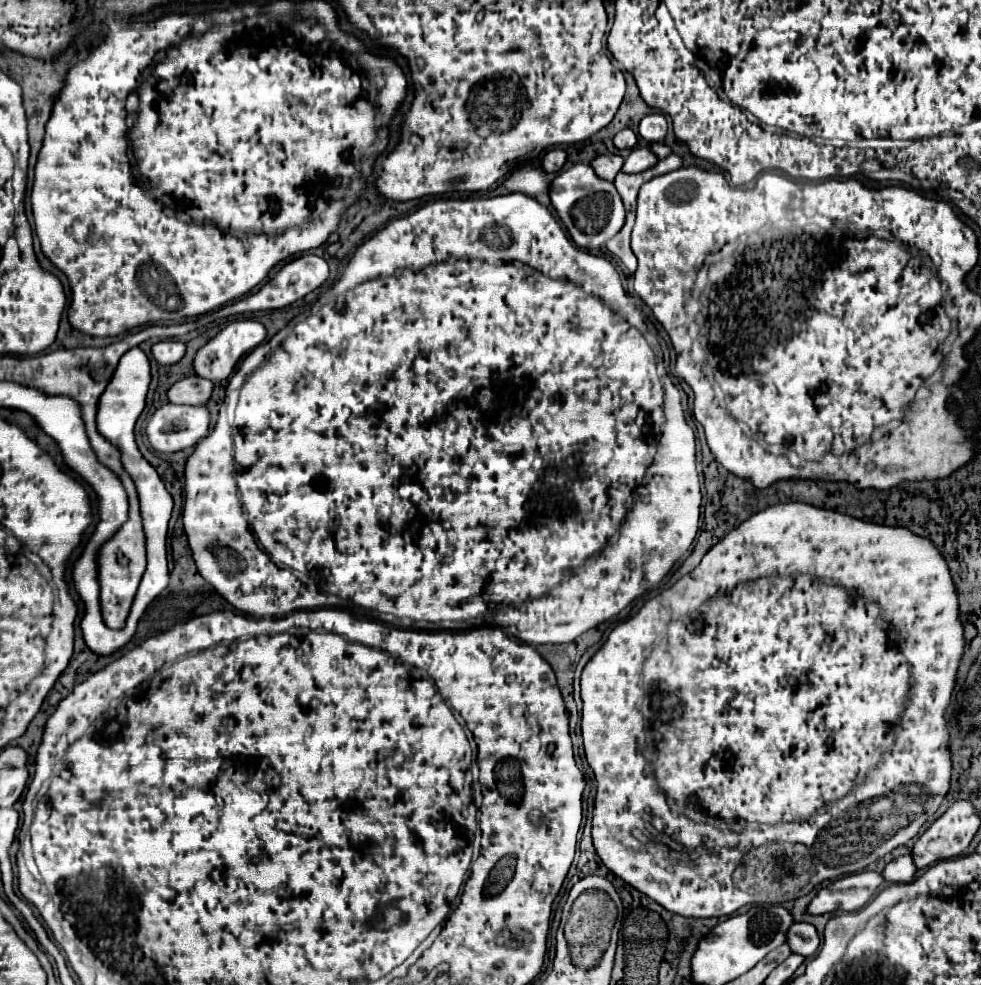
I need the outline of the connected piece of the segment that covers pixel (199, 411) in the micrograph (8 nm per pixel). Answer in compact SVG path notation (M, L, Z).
M165 404L151 414L145 432L157 452L177 452L207 436L209 412L205 406Z

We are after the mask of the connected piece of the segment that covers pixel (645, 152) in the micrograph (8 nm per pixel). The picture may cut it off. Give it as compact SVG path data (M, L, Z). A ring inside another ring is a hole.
M635 148L625 156L623 172L627 172L627 174L643 172L643 170L651 168L655 162L657 162L657 156L649 148Z

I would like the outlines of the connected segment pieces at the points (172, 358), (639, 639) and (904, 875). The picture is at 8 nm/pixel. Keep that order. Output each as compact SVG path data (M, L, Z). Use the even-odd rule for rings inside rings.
M159 340L151 348L157 364L175 364L185 354L185 344L179 340Z
M801 502L775 504L775 506L769 506L769 508L761 510L761 512L757 512L757 514L751 516L749 520L745 520L739 528L731 530L719 544L715 544L715 546L703 556L703 560L699 562L699 566L697 566L695 570L691 570L691 572L689 572L687 576L683 576L677 584L673 584L671 588L663 590L663 592L657 594L655 598L647 600L647 602L643 604L643 608L641 608L633 618L629 618L627 622L615 626L613 632L609 634L607 642L605 642L605 644L597 650L597 654L587 662L587 666L585 666L583 674L581 674L581 700L583 700L583 722L581 722L581 732L583 732L583 746L585 746L585 758L587 758L587 762L589 762L591 770L593 770L593 774L595 774L595 780L597 780L597 794L595 794L595 808L593 808L593 846L595 846L599 858L603 860L603 864L605 864L613 874L617 874L621 880L625 880L627 884L631 884L633 888L637 888L639 892L643 892L643 894L649 896L651 900L659 902L659 904L661 904L665 910L669 910L669 912L675 912L675 914L681 914L681 916L691 916L691 918L713 918L713 916L719 918L719 916L729 916L729 914L737 912L741 906L749 904L751 900L759 900L757 896L773 896L773 904L801 898L801 896L809 894L817 884L821 884L821 882L825 882L825 880L833 880L833 878L837 878L837 876L845 876L845 874L851 874L851 872L859 872L859 870L863 870L865 866L869 866L871 862L875 862L877 858L881 858L881 856L885 856L887 852L891 852L893 848L897 848L897 846L905 844L907 840L911 840L911 838L919 832L919 828L937 812L937 808L941 806L941 802L945 800L945 794L947 794L947 790L949 790L949 778L951 778L951 758L949 758L949 752L947 752L949 730L947 730L947 724L945 724L943 714L945 714L945 708L947 708L947 704L949 704L949 694L951 694L953 684L955 684L955 674L957 674L957 666L959 666L959 660L961 660L961 654L963 654L963 644L965 644L965 640L963 640L963 626L961 626L961 622L957 620L957 616L959 616L957 594L955 594L955 588L953 588L953 582L951 582L951 574L949 574L949 570L947 570L947 564L945 564L943 556L935 550L935 546L933 546L929 540L911 534L907 528L891 528L891 526L879 526L879 524L871 524L871 522L861 522L861 520L851 518L851 516L847 516L847 514L831 512L831 510L821 510L821 508L815 508L815 506L809 506L809 504L801 504ZM811 576L821 576L821 580L833 580L833 584L845 584L845 588L857 588L857 596L851 596L845 588L827 586L827 584L821 582L819 578L811 578ZM869 600L877 600L877 602L881 604L881 608L885 608L885 612L889 612L889 620L893 620L893 624L897 624L897 628L899 628L899 632L901 632L901 638L905 640L905 656L909 656L909 664L911 664L911 668L913 668L913 696L909 696L909 692L911 692L911 668L909 668L905 656L899 654L899 638L897 638L897 634L889 628L889 624L887 624L887 620L885 620L885 616L883 616L879 604L877 604L877 602L871 602L871 604L869 604ZM665 624L667 624L667 632L657 640L657 644L655 644L655 648L653 648L653 640L657 638L657 632L661 632L661 628L665 628ZM641 672L643 672L643 684L645 684L647 698L649 698L647 725L641 710L639 710L639 707L637 708L637 704L639 704L639 700L641 700L641 688L639 688ZM646 739L649 740L649 746L651 746L651 748L653 748L653 744L655 744L655 748L657 748L653 760L649 760L649 762L647 762L647 758L642 755L643 751L641 751L648 747ZM649 764L651 764L653 768L655 768L655 766L663 768L663 784L661 784L661 778L653 780L653 768L649 768ZM907 784L917 784L917 786L925 788L925 808L915 808L915 818L897 818L897 816L893 818L893 816L887 816L889 824L873 824L873 818L871 818L869 814L865 814L865 810L863 810L863 816L861 816L861 808L859 808L861 800L873 800L873 798L877 798L877 796L887 796L889 792L893 792L893 788L901 788L901 786L907 786ZM665 798L667 798L667 803L673 816L685 815L695 822L711 823L715 825L723 830L723 840L727 840L733 848L725 848L725 844L721 844L721 848L717 846L717 848L709 848L709 850L703 850L703 852L677 852L677 850L669 848L667 844L659 842L657 838L653 838L653 840L645 838L645 840L643 840L643 838L639 836L639 830L635 832L635 826L647 826L647 824L655 822L655 820L657 820L657 812L659 812L659 810L663 812L663 802L665 802Z
M899 856L883 868L881 876L885 882L899 884L899 882L909 882L915 876L915 872L917 872L917 868L913 868L911 856Z

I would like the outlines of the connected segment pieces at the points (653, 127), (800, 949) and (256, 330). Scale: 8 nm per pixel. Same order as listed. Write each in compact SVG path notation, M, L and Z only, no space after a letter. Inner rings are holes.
M659 112L647 114L639 122L639 134L647 142L663 142L663 138L667 134L667 120L665 120L665 116L659 114Z
M799 922L789 928L787 944L793 954L801 954L807 958L807 956L815 954L815 950L819 948L819 934L817 934L815 926L811 926L807 922Z
M255 320L231 322L205 346L201 346L193 358L193 370L197 376L221 382L235 368L237 360L259 346L265 340L265 326Z

